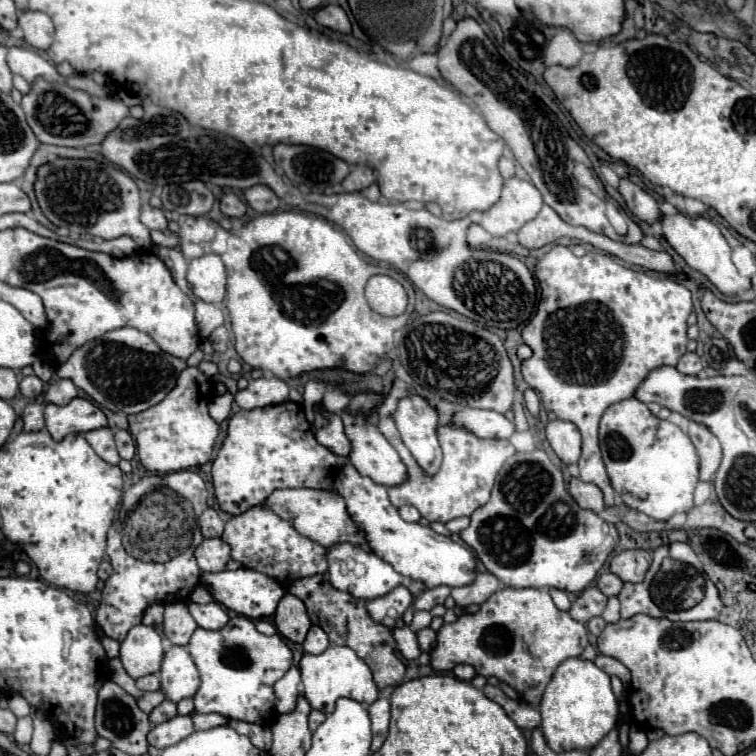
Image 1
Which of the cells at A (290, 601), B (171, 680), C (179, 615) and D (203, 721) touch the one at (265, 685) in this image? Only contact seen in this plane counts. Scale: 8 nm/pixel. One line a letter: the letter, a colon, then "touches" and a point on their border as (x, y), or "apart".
A: touches (283, 638)
B: touches (197, 670)
C: touches (191, 635)
D: touches (212, 712)

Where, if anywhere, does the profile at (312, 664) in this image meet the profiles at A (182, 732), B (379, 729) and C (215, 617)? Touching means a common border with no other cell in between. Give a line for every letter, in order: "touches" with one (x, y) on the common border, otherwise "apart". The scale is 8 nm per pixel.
A: apart
B: touches (374, 700)
C: apart

